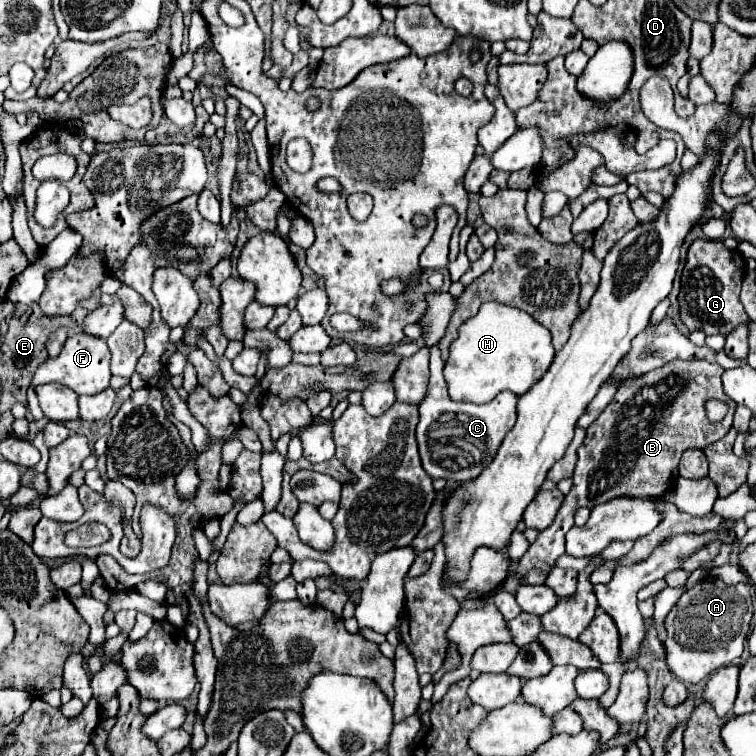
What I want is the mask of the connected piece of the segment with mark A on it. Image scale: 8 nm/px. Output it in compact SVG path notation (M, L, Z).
M707 578L679 598L665 620L667 666L675 676L679 676L683 682L697 684L711 672L731 664L743 654L753 618L753 600L749 590L751 584L747 582L727 586L719 578Z

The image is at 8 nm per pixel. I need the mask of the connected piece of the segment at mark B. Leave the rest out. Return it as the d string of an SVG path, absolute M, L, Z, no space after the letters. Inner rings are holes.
M675 360L669 362L667 366L655 370L651 374L651 382L643 384L643 378L633 378L629 384L629 378L617 388L617 394L613 398L613 402L601 412L601 416L587 428L587 436L585 442L579 446L577 450L577 466L575 466L575 474L573 474L573 488L571 492L565 496L555 522L539 532L537 540L529 546L529 550L525 552L525 556L519 560L517 566L517 574L523 576L533 568L539 568L543 572L549 572L557 558L561 554L565 554L565 534L567 530L573 526L573 514L577 508L587 506L593 508L599 502L607 502L615 496L653 496L653 494L663 494L671 482L675 482L675 478L679 476L677 466L679 466L679 458L687 448L705 448L709 444L713 444L723 438L733 426L733 417L737 404L729 400L729 396L723 392L721 386L721 374L725 370L719 364L711 364L705 360ZM707 400L721 400L729 406L725 418L720 422L709 422L707 420L707 412L705 412L705 402ZM613 448L613 456L607 456L607 450Z

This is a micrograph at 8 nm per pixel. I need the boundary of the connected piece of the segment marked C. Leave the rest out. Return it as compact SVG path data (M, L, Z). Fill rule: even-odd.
M437 344L429 348L429 368L431 368L429 388L427 388L427 394L425 394L423 402L419 404L421 420L419 420L419 424L417 424L417 442L419 442L419 456L421 456L421 462L423 462L423 468L425 468L425 472L427 472L431 478L445 478L447 482L449 482L449 478L447 478L449 470L455 470L455 482L473 480L473 478L477 478L477 476L479 476L479 474L481 474L481 472L483 472L483 470L491 464L493 456L497 454L497 450L499 450L499 446L501 446L501 442L503 442L503 438L505 438L505 434L513 428L515 418L517 418L517 414L515 414L515 408L517 408L517 396L515 396L515 394L511 394L509 390L503 390L503 392L501 392L501 394L497 394L497 396L495 396L489 404L471 404L471 402L455 402L455 400L451 400L451 398L449 398L449 394L447 394L447 386L445 386L445 378L443 378L443 358L441 358L441 350L439 350L439 346L437 346Z

